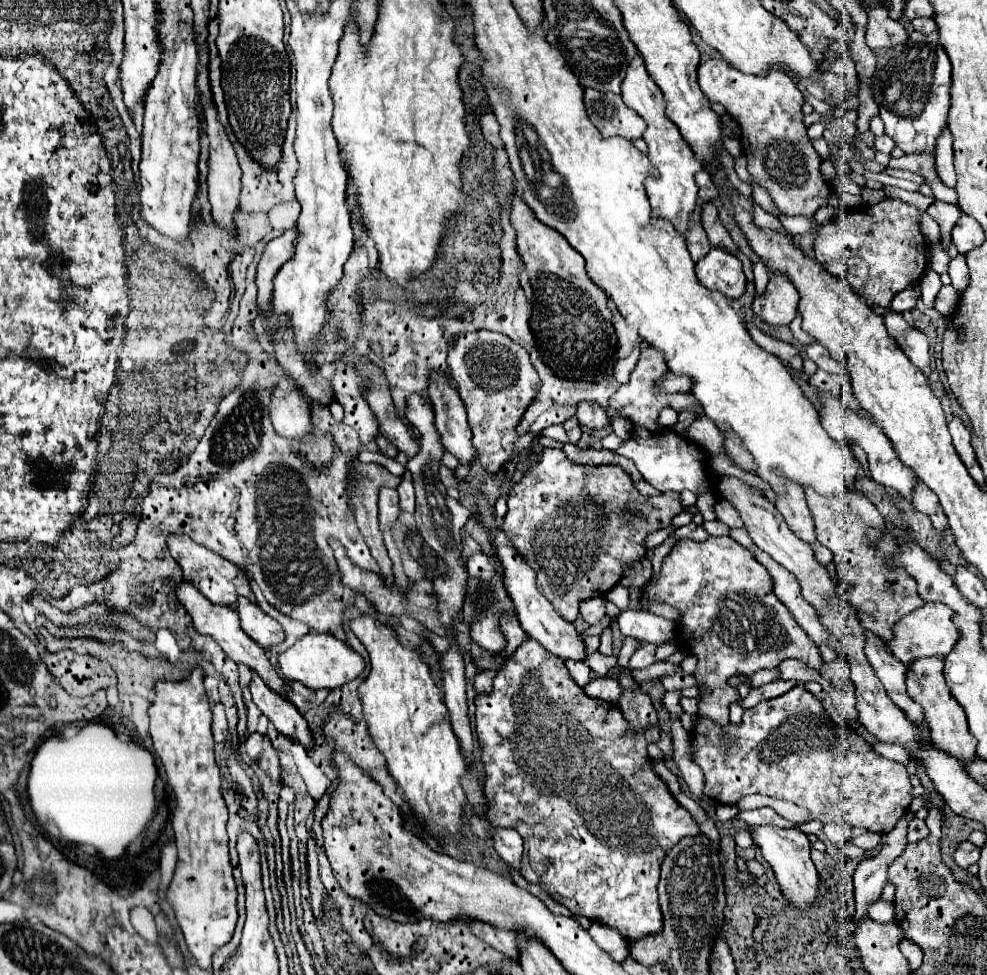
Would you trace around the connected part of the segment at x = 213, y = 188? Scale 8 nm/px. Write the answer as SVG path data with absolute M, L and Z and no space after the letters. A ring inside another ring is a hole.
M214 104L206 106L204 108L204 134L206 134L206 140L208 140L208 200L212 204L212 218L224 226L230 234L236 232L234 224L232 224L232 214L238 206L238 200L240 200L240 166L238 166L238 158L236 158L236 152L234 152L234 146L222 126L222 122L218 120L218 110Z

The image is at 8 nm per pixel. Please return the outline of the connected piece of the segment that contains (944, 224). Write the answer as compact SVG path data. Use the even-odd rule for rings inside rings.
M936 200L926 212L938 222L938 226L940 226L940 230L942 230L941 244L944 250L947 251L952 243L952 228L954 228L956 220L960 218L962 210L960 210L958 206L952 206L952 204L946 204L946 202L938 202L938 200Z

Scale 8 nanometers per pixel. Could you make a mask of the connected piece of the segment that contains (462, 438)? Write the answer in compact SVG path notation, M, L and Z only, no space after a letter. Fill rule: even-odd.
M432 372L432 380L428 380L428 396L436 410L436 426L442 434L444 448L458 458L460 464L474 462L472 448L472 432L466 418L466 408L450 382L448 376L436 376Z

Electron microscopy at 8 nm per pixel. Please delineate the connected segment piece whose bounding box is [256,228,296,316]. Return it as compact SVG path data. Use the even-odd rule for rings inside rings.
M296 228L284 232L282 236L266 242L262 258L256 268L256 286L258 286L258 312L260 316L268 316L268 308L272 306L272 280L276 272L282 268L286 260L294 254L294 238Z

